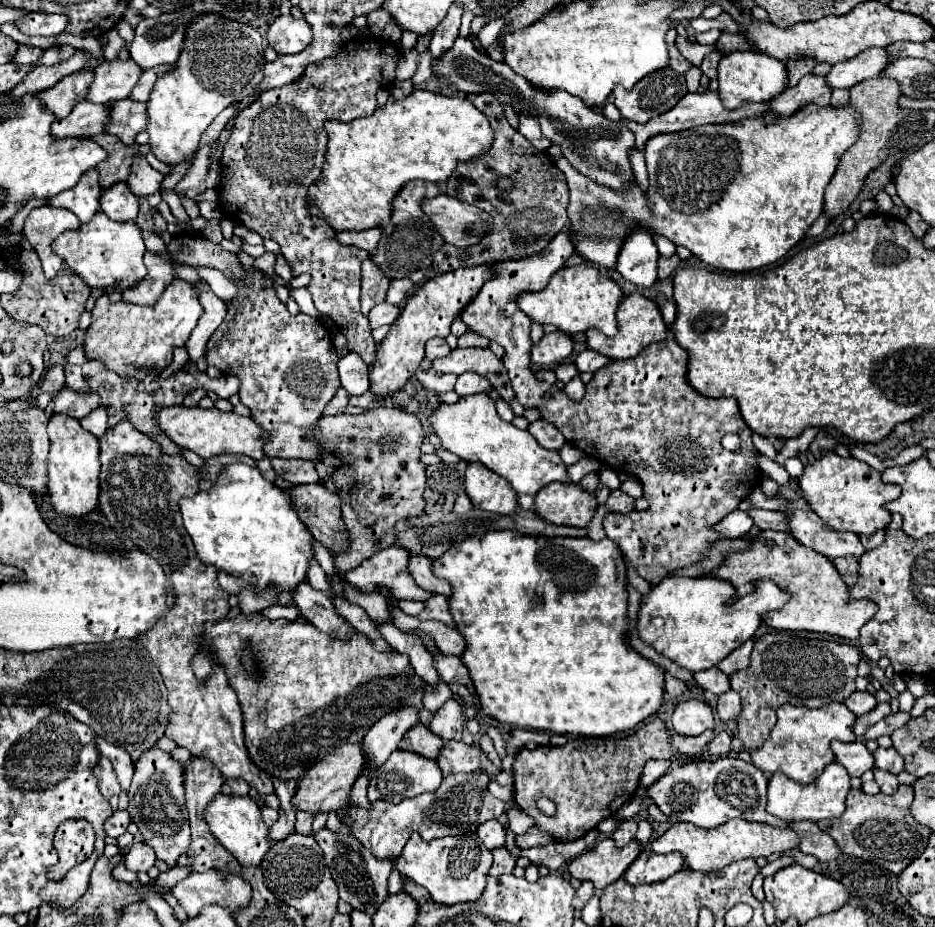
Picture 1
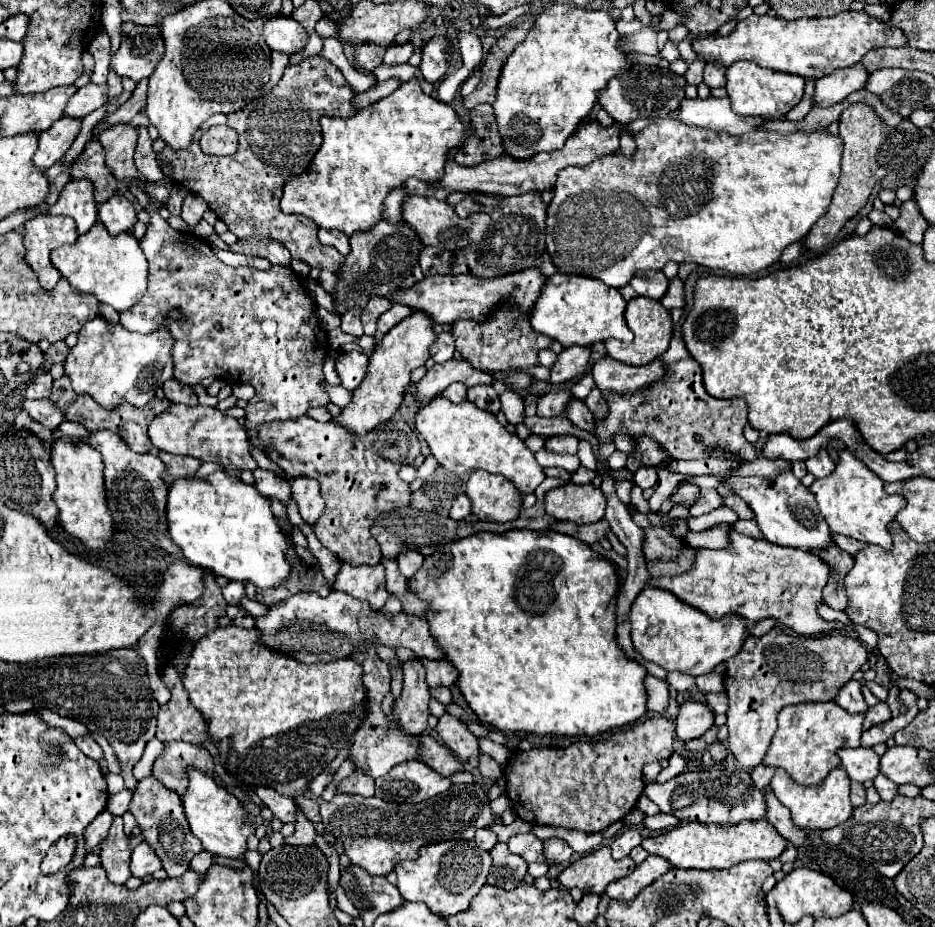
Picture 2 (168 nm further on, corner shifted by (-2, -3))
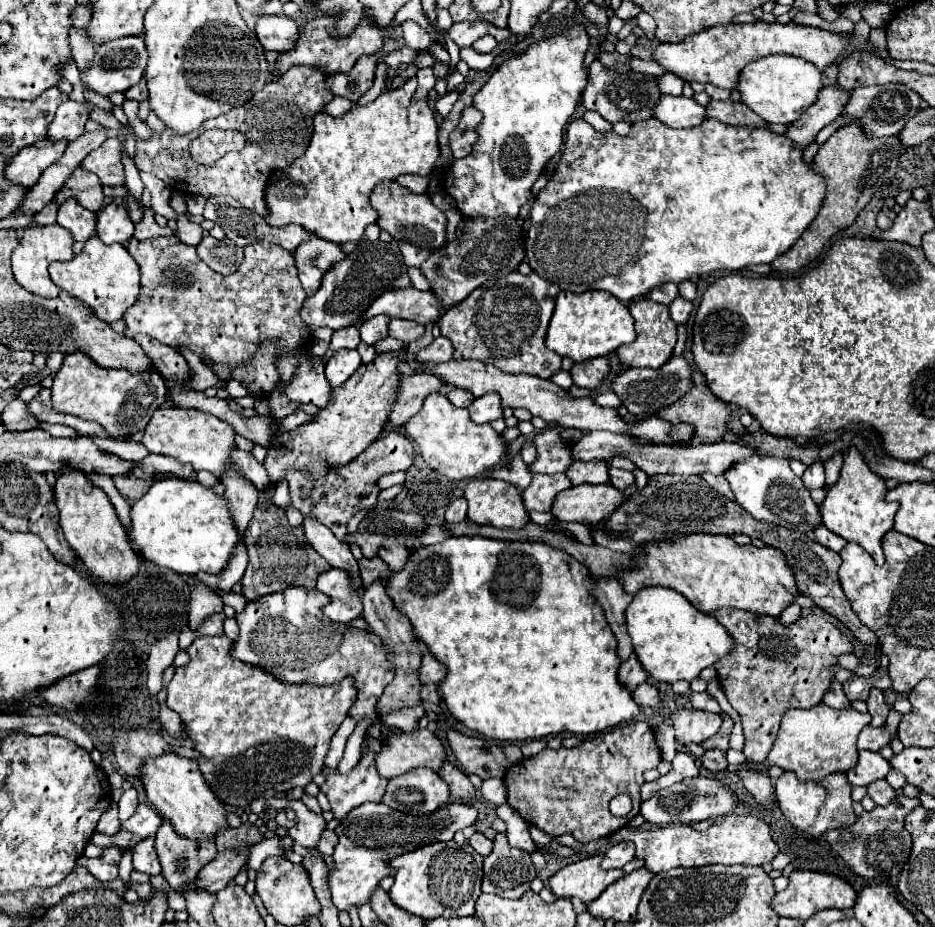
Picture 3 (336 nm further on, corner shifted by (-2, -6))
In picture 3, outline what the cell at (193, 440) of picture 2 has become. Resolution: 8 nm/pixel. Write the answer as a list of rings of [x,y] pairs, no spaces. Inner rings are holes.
[[[160,407],[152,415],[150,423],[146,425],[146,433],[142,437],[142,443],[150,453],[170,455],[178,459],[180,463],[190,463],[194,471],[206,469],[212,475],[220,477],[228,469],[228,461],[232,463],[232,449],[236,449],[234,443],[236,431],[220,421],[218,417],[212,417],[208,413],[196,411],[196,409],[184,409],[184,407]]]

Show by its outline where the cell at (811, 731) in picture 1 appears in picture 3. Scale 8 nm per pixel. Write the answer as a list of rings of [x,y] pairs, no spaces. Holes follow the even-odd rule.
[[[820,703],[810,709],[788,709],[782,717],[778,737],[768,755],[768,763],[796,773],[800,781],[822,781],[830,773],[848,771],[852,765],[856,765],[856,739],[868,723],[868,713],[858,713],[852,707],[832,709]]]

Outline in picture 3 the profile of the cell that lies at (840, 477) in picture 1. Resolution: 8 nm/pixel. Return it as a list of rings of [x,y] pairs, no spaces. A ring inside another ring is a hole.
[[[850,447],[844,455],[844,465],[840,469],[840,479],[826,491],[826,497],[820,507],[820,515],[824,525],[844,537],[846,541],[854,541],[862,545],[878,565],[884,565],[884,551],[882,551],[882,537],[886,531],[894,527],[894,515],[898,511],[896,503],[886,503],[886,483],[882,477],[876,477],[874,471],[864,463],[860,451],[856,447]]]

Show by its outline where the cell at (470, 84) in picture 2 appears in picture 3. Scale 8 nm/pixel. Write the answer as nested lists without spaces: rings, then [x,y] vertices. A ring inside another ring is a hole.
[[[450,91],[442,98],[439,97],[435,105],[435,111],[439,113],[443,118],[446,117],[452,110],[452,107],[458,100],[458,97],[459,93],[457,91]]]

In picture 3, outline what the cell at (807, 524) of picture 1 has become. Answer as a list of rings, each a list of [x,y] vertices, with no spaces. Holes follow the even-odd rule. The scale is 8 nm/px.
[[[750,457],[748,461],[738,461],[736,467],[728,469],[724,473],[728,479],[736,501],[758,521],[782,525],[790,531],[814,531],[822,519],[818,505],[810,497],[810,491],[804,489],[804,483],[800,477],[796,477],[788,465],[788,459],[784,457]]]

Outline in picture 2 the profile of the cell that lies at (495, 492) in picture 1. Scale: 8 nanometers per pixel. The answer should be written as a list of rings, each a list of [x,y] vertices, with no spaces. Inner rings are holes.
[[[472,472],[466,484],[466,496],[472,502],[472,514],[478,520],[510,522],[522,510],[522,494],[500,474]]]

